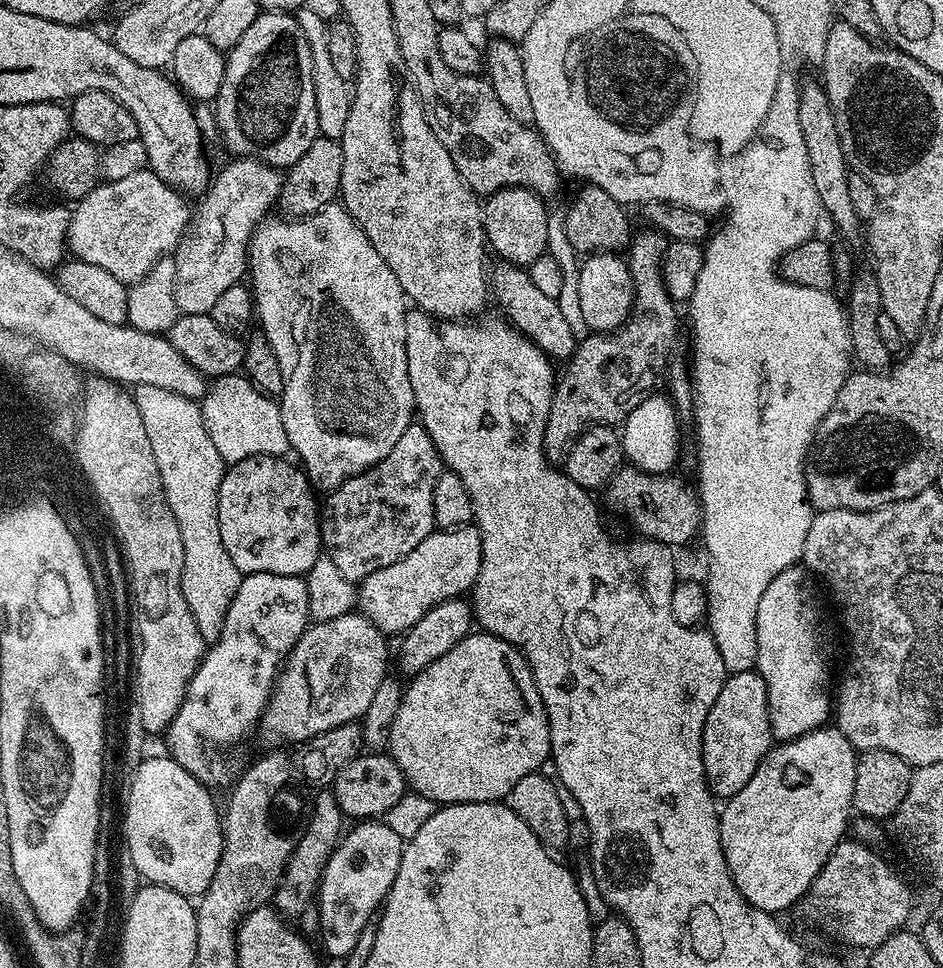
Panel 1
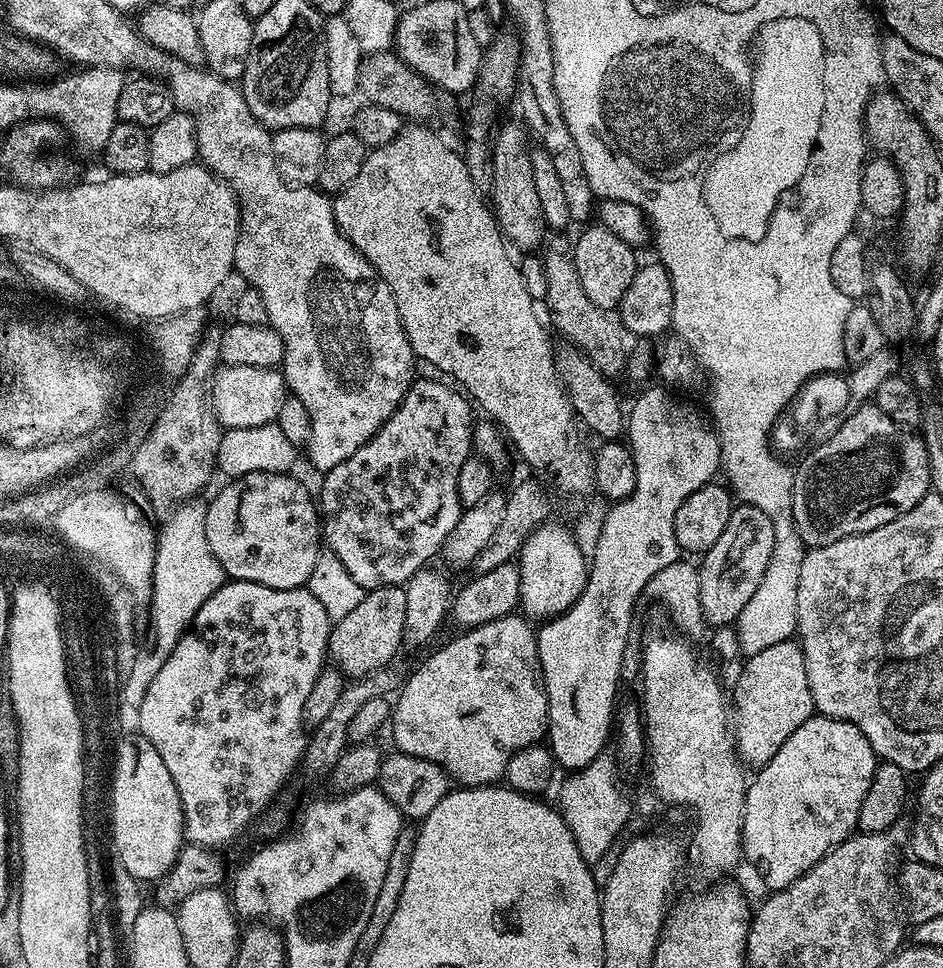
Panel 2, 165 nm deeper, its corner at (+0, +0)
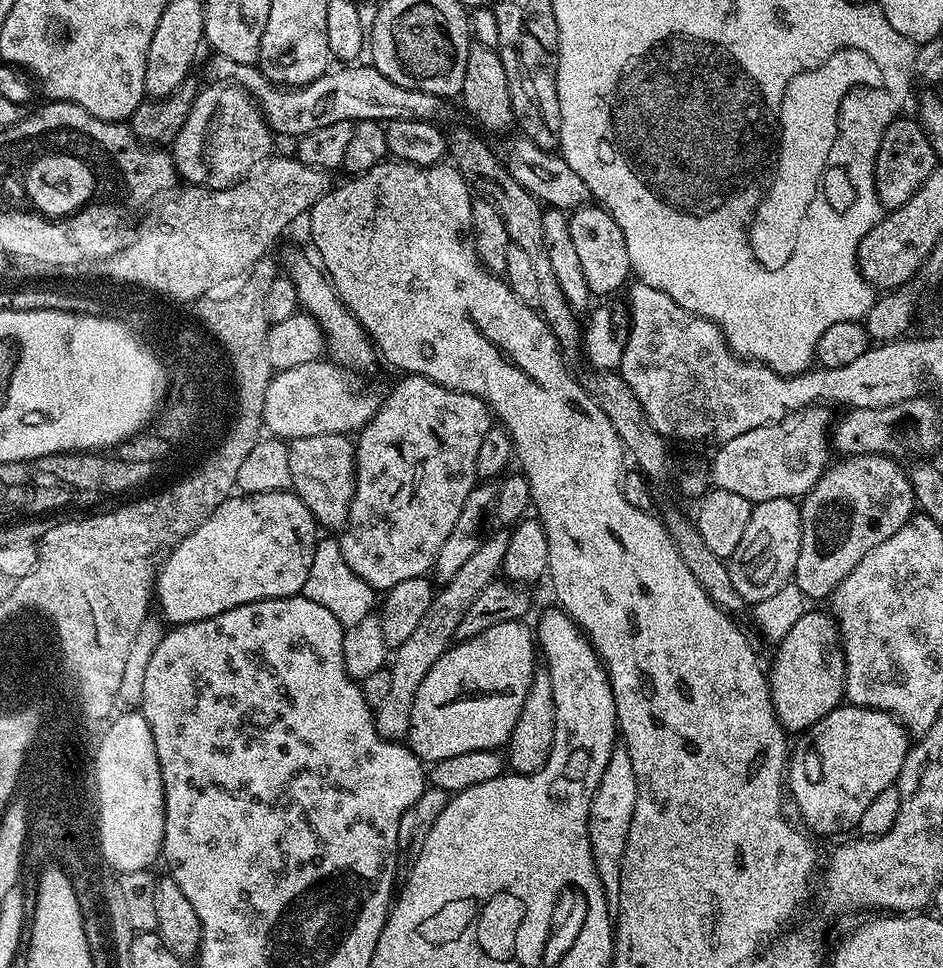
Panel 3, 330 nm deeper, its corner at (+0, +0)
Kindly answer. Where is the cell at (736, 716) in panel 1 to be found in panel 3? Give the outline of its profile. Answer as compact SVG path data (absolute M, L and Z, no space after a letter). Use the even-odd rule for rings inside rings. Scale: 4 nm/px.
M805 610L786 636L775 645L772 669L767 669L772 709L780 725L789 734L803 734L814 727L830 710L841 707L844 700L846 666L844 649L840 647L840 629L827 611Z

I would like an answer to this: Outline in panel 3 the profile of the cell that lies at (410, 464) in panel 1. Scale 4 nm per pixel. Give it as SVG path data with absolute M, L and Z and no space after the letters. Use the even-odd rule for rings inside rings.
M405 375L392 389L388 396L383 397L380 409L374 414L374 418L365 428L360 429L355 437L356 445L356 481L354 482L354 494L348 507L348 522L339 533L338 539L342 558L346 558L346 566L362 578L369 586L377 590L387 590L398 586L398 582L406 582L406 578L418 578L433 571L438 550L442 550L442 542L454 530L454 522L458 522L458 514L462 514L462 505L466 503L466 494L478 482L476 475L476 463L478 462L478 450L482 447L482 438L488 429L493 427L494 417L488 410L488 405L477 396L471 396L465 392L455 392L449 388L443 388L441 384L435 384L433 380L427 380L425 376Z

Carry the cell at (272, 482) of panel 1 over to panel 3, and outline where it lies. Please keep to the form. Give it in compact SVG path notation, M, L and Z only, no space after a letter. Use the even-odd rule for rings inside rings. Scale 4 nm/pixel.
M291 490L229 496L198 530L165 556L157 571L156 588L168 588L176 607L165 610L167 623L189 624L246 602L303 593L317 539L316 520L306 510L306 502Z

